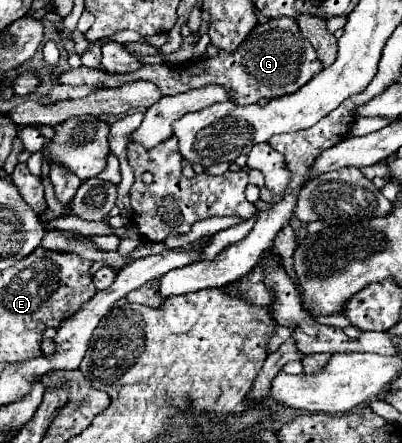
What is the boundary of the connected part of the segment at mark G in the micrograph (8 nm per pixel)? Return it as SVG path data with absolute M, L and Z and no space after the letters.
M278 18L270 20L266 24L258 24L254 32L238 46L234 54L220 52L214 58L200 58L200 60L188 60L186 64L180 66L166 66L166 64L144 64L138 72L132 74L110 74L104 70L92 70L86 66L72 68L64 72L58 80L60 84L70 84L70 86L80 86L80 84L100 84L104 88L114 88L130 80L150 80L154 82L164 96L172 94L182 94L192 88L202 88L206 84L222 84L232 90L232 100L236 104L256 104L260 98L282 98L288 94L298 92L314 74L322 70L322 64L316 58L316 52L312 44L302 36L298 30L298 24L292 18Z

